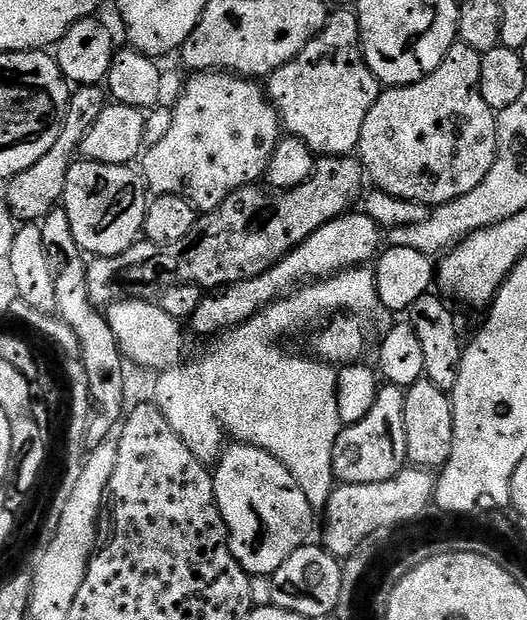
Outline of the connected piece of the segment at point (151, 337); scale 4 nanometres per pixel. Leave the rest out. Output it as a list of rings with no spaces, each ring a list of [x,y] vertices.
[[[115,299],[112,305],[105,309],[105,316],[109,327],[113,327],[113,339],[117,339],[117,347],[122,351],[124,358],[143,369],[162,371],[171,369],[184,360],[183,354],[183,329],[180,318],[169,315],[163,310],[162,304],[151,299]]]

